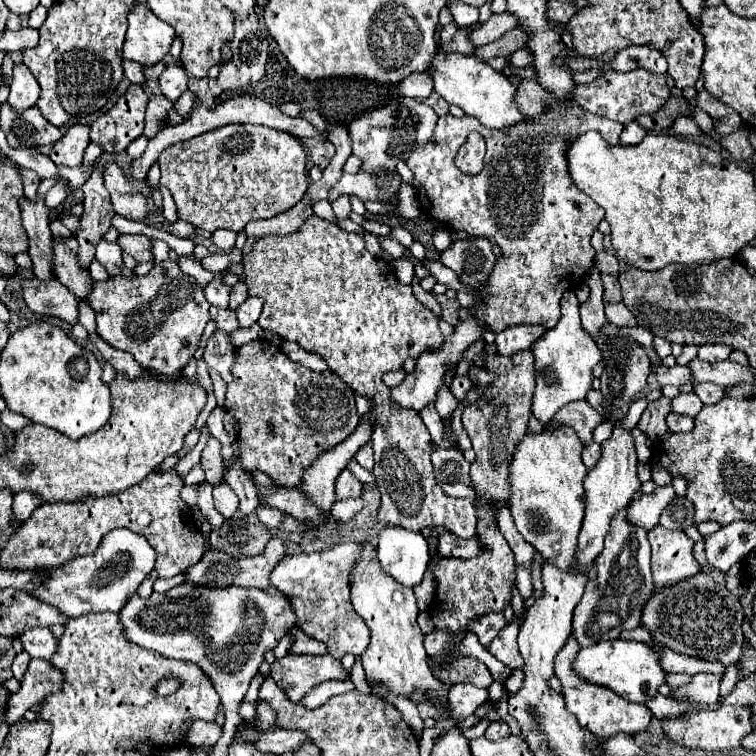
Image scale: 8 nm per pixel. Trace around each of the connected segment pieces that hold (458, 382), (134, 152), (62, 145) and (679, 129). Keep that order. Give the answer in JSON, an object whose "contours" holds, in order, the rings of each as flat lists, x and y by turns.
{"contours":[[[468,374,466,376,454,376,454,380,452,380,452,386,450,386,450,390,452,390,452,394,454,394,454,398,460,402,464,396,466,396,466,392,472,388,472,384,470,384,470,380,468,380]],[[138,136,128,148,126,148,126,152,128,152,128,156,130,158,140,158,142,154,144,154,144,150,146,150,146,144,148,144,150,140,146,138,146,136]],[[84,124,70,126,66,134,52,146,50,158,54,164,80,166,88,144,90,144,90,126,84,126]],[[676,116,672,130,674,130,676,134,682,134,682,136,692,136,692,134,700,136,700,134,702,134,702,130,698,128,698,124,696,124,694,118,690,118,690,116]]]}

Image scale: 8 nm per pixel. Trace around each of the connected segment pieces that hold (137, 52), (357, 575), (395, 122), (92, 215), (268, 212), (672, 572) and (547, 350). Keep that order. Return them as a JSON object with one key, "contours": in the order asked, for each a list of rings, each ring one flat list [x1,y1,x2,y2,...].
{"contours":[[[134,2,128,12,128,32,122,56,136,60,142,66,156,64,170,52,172,40,174,28,156,18,146,4]],[[362,544,364,552,358,560,350,586,352,586,352,604,354,610,364,618,372,630,368,648,362,654,362,664,370,688,384,688,390,694,410,698,414,692,434,690,442,682,428,668,428,654,424,650,424,634,416,622,418,604,412,588,400,586,396,580,388,578,376,562,376,550,372,544]],[[398,98,398,102,390,102,384,108,370,110,350,124,348,132,352,138,352,154,362,158,364,172,370,174,378,174,380,170,392,172,396,170,396,164,400,160,406,160,418,144,428,142,436,126,436,120,438,116,428,104,414,98]],[[104,152,92,172,90,178,86,180,86,184,82,186,86,198,84,198,84,214,82,214,82,228,80,232,76,232,76,240,80,244,78,248,78,262,82,268,88,268,90,262,94,260,94,250,96,244,100,242,102,234,108,232,110,228,110,220,114,216,114,208,110,202,110,192,104,186,104,170,108,164,116,164,118,162,118,154,114,152]],[[228,124,208,134,188,138,186,142,178,142,160,154,160,170,160,182,172,192,178,206,178,218,208,232,218,228,240,232,252,220,278,216,296,206,308,188,304,146,296,136,268,126]],[[656,526,648,532,648,540,652,544,652,574,658,590,674,586,700,572,700,564,692,554,694,540,684,532]],[[568,290,568,294,564,294,560,306,562,306,562,318,560,322,548,330,544,334,544,338,540,338,534,346,534,374,536,374,536,390,534,390,534,398,532,398,532,414,546,424,548,420,552,420,552,416,566,404,574,402,574,400,584,400,588,390,592,388,592,380,594,380,594,366,602,360,602,352,596,346,596,342,584,332,582,324,580,324,580,316,578,316,578,298,574,294,574,290]]]}

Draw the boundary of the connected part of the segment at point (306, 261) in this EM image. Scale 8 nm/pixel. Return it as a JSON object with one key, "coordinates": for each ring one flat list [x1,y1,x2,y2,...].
{"coordinates":[[310,216,296,232,284,236,264,236,254,242,248,256,244,256,244,282,250,296,264,298,264,310,258,324,264,330,278,334,282,340,296,342,300,348,318,354,356,394,370,400,370,410,376,414,376,428,372,432,372,448,376,466,376,486,382,494,378,522,384,526,402,526,418,532,424,526,444,526,460,538,472,538,476,528,476,508,472,500,458,500,446,496,434,480,430,456,436,450,428,428,416,410,396,406,390,400,390,388,382,376,390,370,400,370,408,358,420,358,424,352,436,352,444,336,438,328,438,316,412,296,412,288,398,282,392,266,374,258,364,244,362,234,346,232,318,216]]}

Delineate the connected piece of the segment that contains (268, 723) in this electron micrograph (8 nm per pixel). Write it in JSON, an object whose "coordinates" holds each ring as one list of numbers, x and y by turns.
{"coordinates":[[256,702,254,722,244,720,244,722,240,724,240,728,244,730,244,726,246,726,246,730,252,728,256,734,266,734,268,730,280,728,280,726,278,726,278,718,276,718,276,710,274,710,268,702]]}

